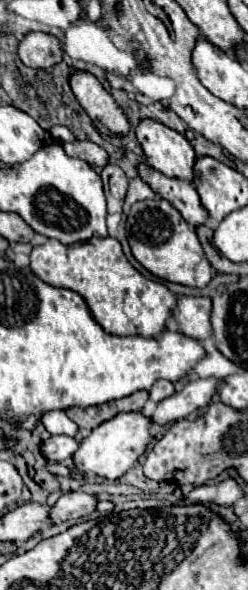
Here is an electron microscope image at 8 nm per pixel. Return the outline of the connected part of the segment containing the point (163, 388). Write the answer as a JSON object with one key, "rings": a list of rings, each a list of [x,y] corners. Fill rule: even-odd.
{"rings":[[[159,379],[159,381],[155,381],[155,385],[151,387],[151,391],[149,391],[149,395],[151,395],[151,401],[163,401],[165,397],[169,397],[169,395],[173,395],[175,393],[175,389],[173,389],[173,383],[171,381],[163,381],[163,379]]]}

